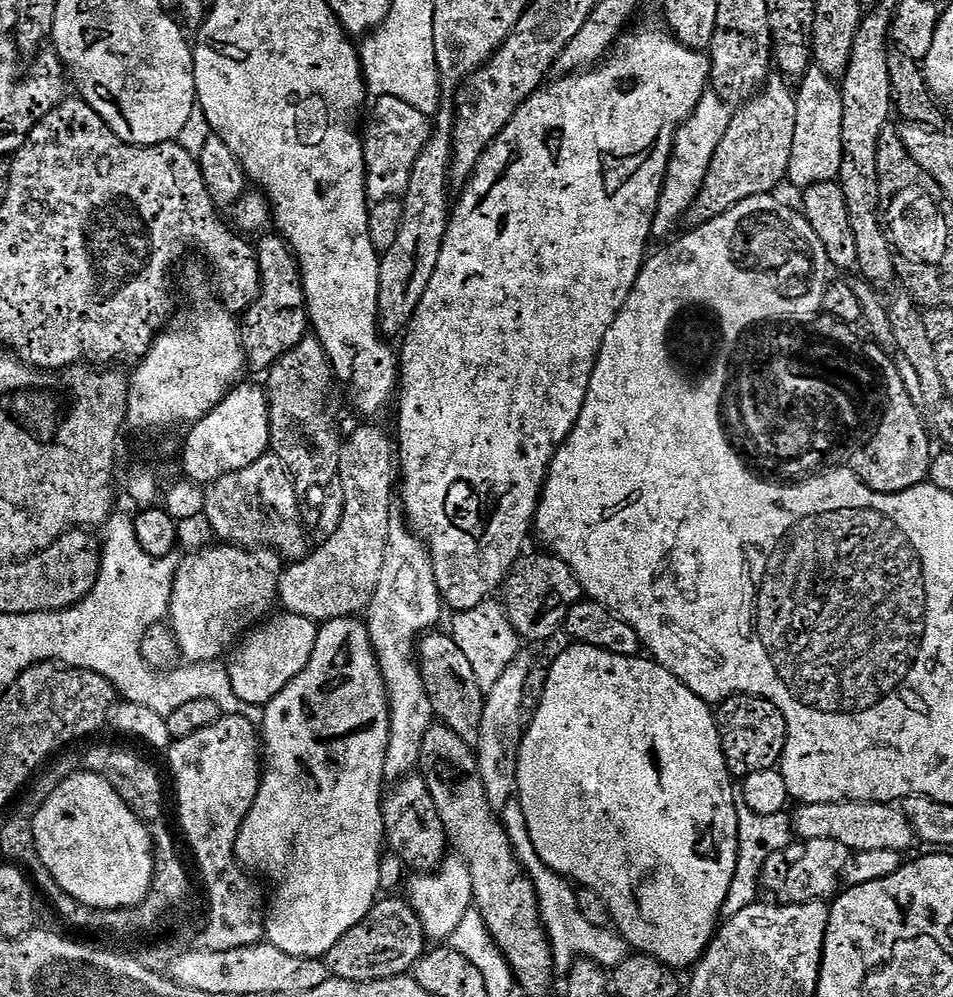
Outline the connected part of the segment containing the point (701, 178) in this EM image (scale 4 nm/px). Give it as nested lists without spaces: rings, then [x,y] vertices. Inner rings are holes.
[[[708,90],[698,102],[698,106],[694,106],[690,118],[686,118],[676,131],[672,143],[672,157],[668,159],[668,169],[664,175],[664,189],[659,192],[660,201],[656,207],[656,216],[652,219],[653,237],[670,235],[675,230],[676,223],[687,217],[688,207],[694,202],[698,190],[702,190],[702,182],[706,182],[706,170],[710,170],[714,150],[718,150],[718,142],[726,138],[732,114],[733,109],[724,97],[714,90]]]

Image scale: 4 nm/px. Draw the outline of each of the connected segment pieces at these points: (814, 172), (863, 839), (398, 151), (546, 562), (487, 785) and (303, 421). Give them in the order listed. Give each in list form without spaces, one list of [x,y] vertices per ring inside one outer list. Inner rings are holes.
[[[819,70],[809,71],[799,81],[796,97],[796,125],[794,146],[790,154],[790,166],[786,177],[790,185],[797,184],[800,190],[812,184],[831,184],[840,175],[842,166],[842,98],[833,77]]]
[[[800,804],[797,809],[790,828],[801,841],[834,839],[857,853],[886,850],[897,854],[904,854],[914,841],[912,824],[903,811],[892,804]]]
[[[381,96],[375,103],[372,121],[369,124],[367,121],[366,131],[362,136],[364,161],[368,163],[368,194],[377,201],[400,198],[407,192],[414,166],[432,138],[434,124],[429,117],[414,110],[414,106],[398,98]]]
[[[551,554],[528,555],[521,555],[520,559],[513,563],[507,577],[506,611],[509,622],[521,638],[525,641],[544,640],[551,634],[552,627],[561,623],[568,608],[585,599],[585,594],[578,578],[572,573],[570,566],[566,566],[566,562]]]
[[[528,668],[499,669],[497,676],[500,677],[493,682],[492,689],[487,689],[484,697],[482,726],[478,726],[474,755],[476,771],[480,773],[488,801],[496,810],[503,809],[504,805],[516,796],[516,756],[520,753],[520,743],[526,727],[524,691],[528,673]]]
[[[309,334],[270,369],[266,379],[272,409],[270,448],[287,466],[296,482],[297,493],[324,488],[332,479],[333,483],[340,474],[342,436],[336,433],[336,420],[332,417],[334,373],[326,350],[315,335]]]

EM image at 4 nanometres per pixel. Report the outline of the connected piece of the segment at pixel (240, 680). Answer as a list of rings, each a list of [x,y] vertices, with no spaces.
[[[293,612],[273,615],[251,629],[239,641],[232,664],[227,665],[234,694],[238,694],[238,698],[247,704],[267,705],[294,677],[302,674],[314,654],[317,631],[317,621]]]

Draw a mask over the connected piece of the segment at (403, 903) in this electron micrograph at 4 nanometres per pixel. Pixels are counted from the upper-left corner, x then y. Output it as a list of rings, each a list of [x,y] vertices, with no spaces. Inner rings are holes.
[[[377,899],[376,905],[358,926],[354,926],[329,950],[326,963],[337,980],[385,980],[411,973],[426,951],[424,928],[416,911],[405,899]]]

